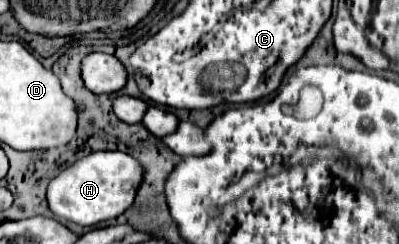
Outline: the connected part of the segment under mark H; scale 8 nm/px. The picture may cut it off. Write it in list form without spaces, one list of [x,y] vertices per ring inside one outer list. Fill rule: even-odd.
[[[92,152],[60,172],[48,186],[48,206],[64,220],[94,226],[106,220],[114,220],[124,214],[136,196],[136,186],[140,186],[144,176],[142,164],[124,152]],[[124,182],[132,182],[132,190],[122,190]]]

